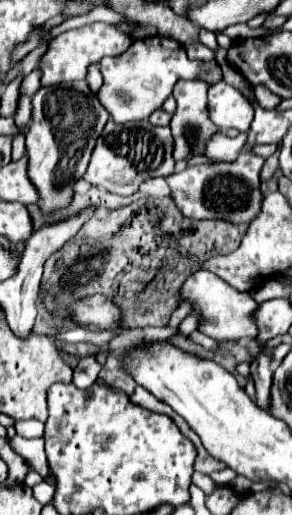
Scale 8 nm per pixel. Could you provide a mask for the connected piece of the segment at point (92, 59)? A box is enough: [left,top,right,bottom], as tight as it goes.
[39,23,133,87]

